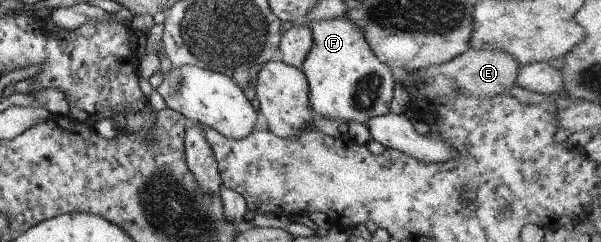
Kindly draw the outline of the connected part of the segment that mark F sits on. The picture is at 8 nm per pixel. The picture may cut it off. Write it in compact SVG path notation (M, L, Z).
M349 18L302 21L279 26L280 35L293 24L307 26L312 33L312 44L300 70L308 83L308 102L319 117L327 119L353 119L364 125L367 118L380 116L389 111L389 102L395 80L394 72L387 64L381 63L371 51L363 35L363 28L356 26Z

